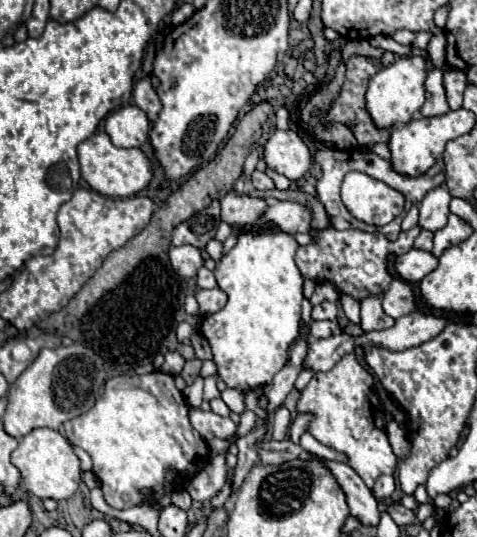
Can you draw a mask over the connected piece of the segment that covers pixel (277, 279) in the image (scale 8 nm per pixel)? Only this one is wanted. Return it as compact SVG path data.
M267 230L261 234L241 234L237 244L221 258L221 262L213 270L219 286L227 292L229 302L225 304L223 310L205 316L199 330L211 346L219 378L227 384L227 388L249 392L257 386L271 382L273 376L283 368L289 346L299 336L303 276L293 260L297 246L299 244L295 242L293 236L277 230Z

